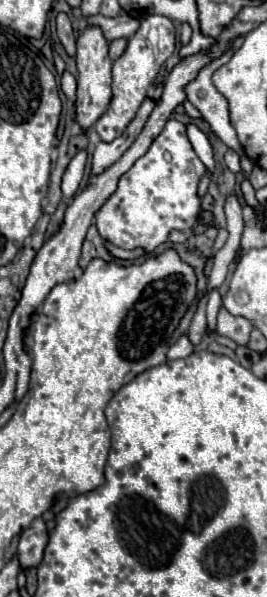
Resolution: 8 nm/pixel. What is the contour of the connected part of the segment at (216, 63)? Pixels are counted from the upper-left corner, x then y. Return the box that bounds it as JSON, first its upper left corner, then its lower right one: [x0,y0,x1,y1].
[184,37,244,156]

